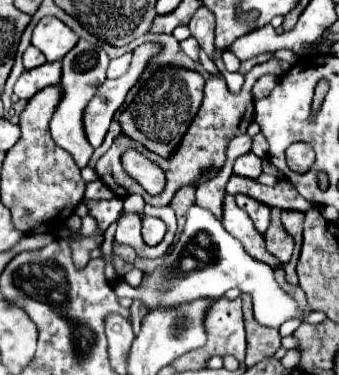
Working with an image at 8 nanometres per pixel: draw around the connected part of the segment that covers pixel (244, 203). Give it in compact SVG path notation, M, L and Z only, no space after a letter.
M237 194L237 206L243 208L251 216L253 226L259 234L263 234L267 230L267 226L269 226L269 206L261 204L261 202L257 202L249 196L243 196L243 194Z

